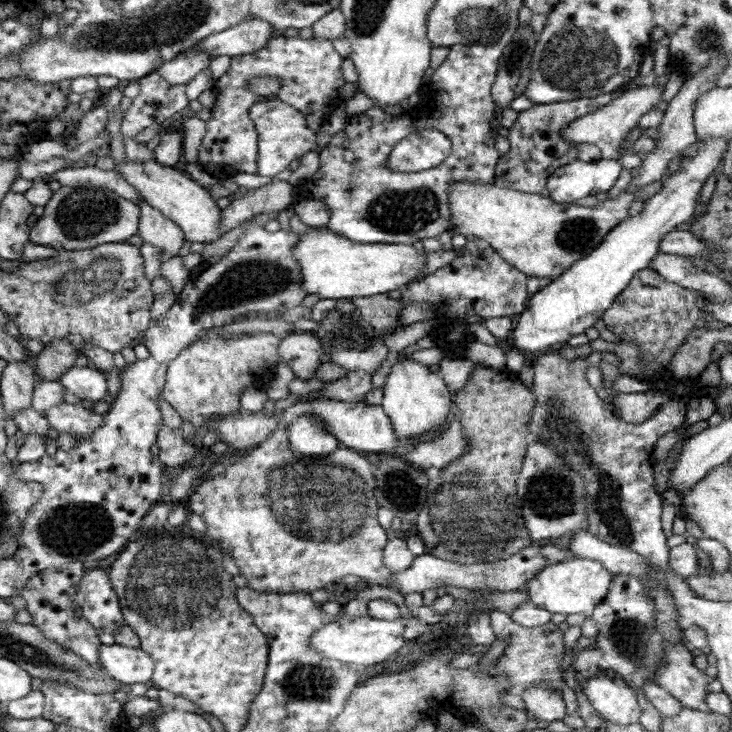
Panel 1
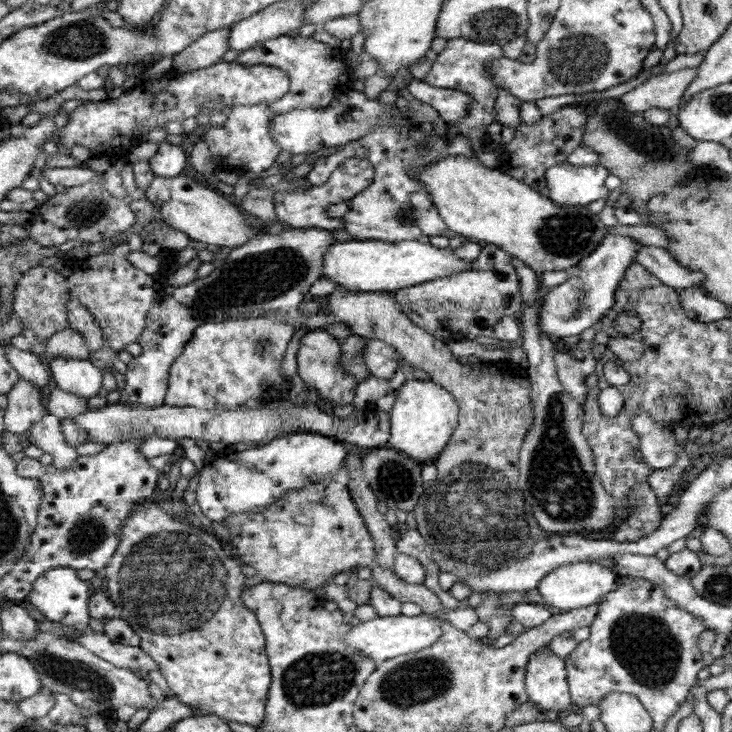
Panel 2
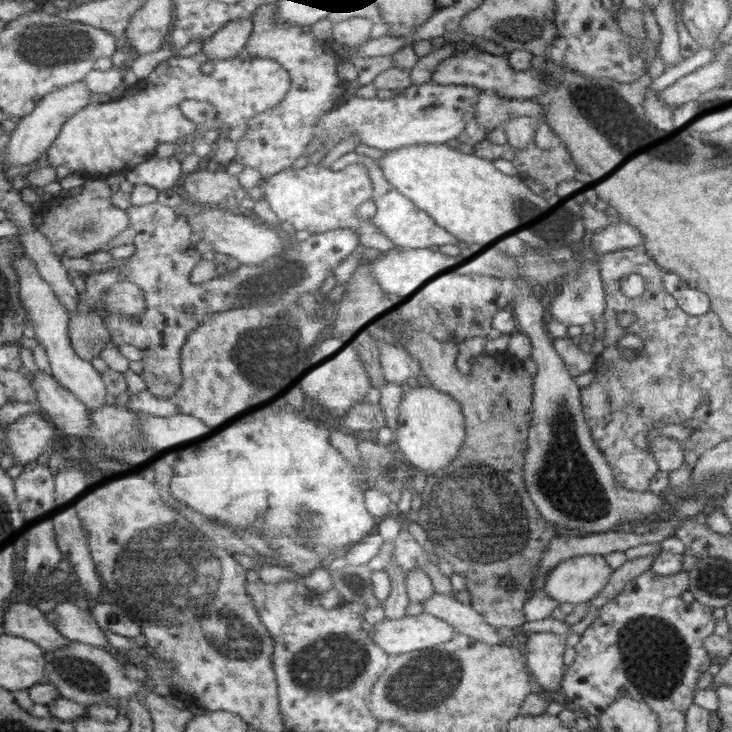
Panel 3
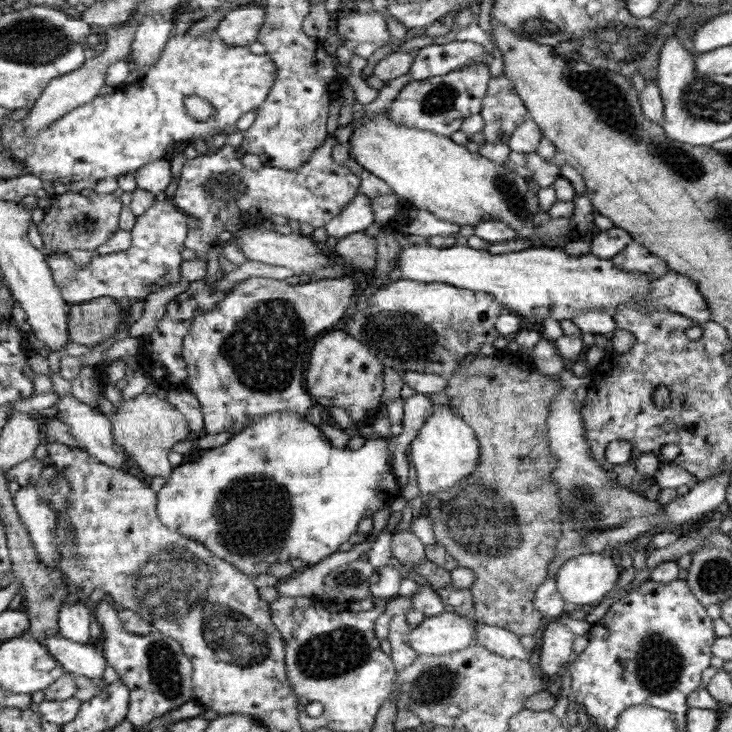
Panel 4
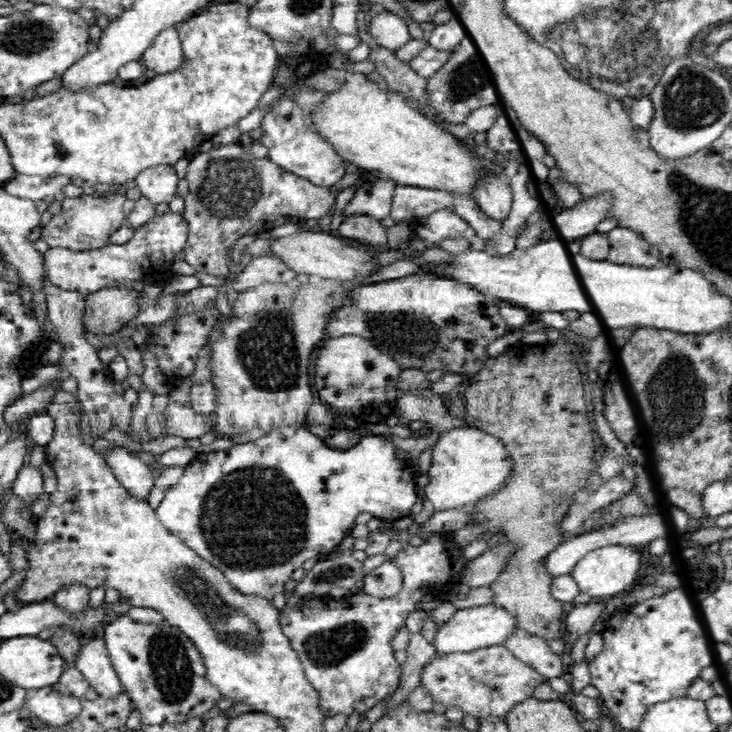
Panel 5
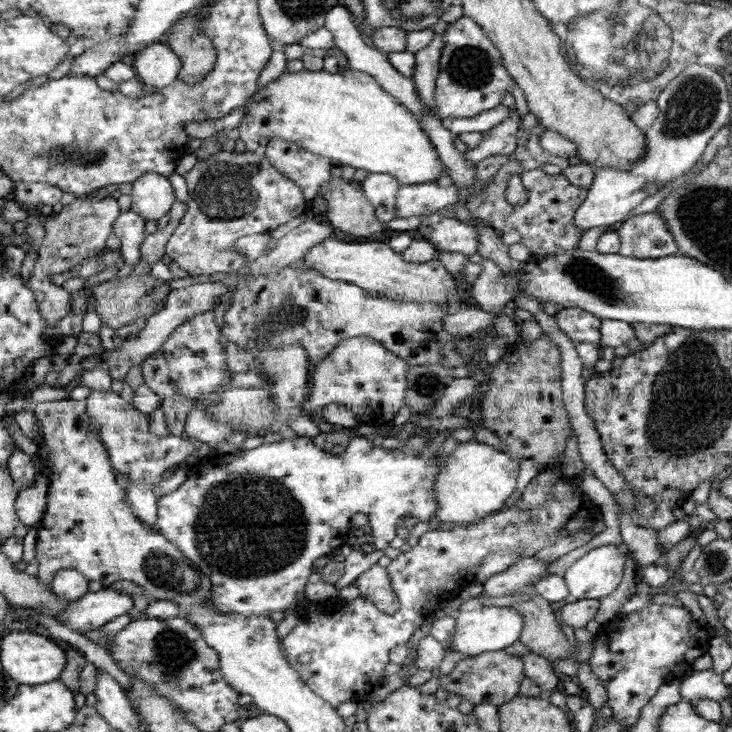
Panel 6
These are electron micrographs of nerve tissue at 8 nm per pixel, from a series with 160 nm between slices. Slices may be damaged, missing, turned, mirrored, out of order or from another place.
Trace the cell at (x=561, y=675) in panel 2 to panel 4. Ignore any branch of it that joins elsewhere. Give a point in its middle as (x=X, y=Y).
(x=556, y=648)

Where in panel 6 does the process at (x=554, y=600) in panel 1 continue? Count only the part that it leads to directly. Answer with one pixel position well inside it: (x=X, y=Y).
(x=597, y=575)

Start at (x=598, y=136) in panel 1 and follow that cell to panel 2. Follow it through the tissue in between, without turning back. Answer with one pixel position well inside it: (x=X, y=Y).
(x=666, y=92)

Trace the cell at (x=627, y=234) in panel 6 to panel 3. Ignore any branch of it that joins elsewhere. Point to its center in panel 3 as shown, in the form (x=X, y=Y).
(x=691, y=375)

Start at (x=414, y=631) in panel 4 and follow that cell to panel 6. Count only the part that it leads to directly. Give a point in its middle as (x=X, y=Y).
(x=490, y=630)

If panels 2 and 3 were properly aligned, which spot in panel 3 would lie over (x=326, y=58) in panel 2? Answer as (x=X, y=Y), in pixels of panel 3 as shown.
(x=328, y=62)

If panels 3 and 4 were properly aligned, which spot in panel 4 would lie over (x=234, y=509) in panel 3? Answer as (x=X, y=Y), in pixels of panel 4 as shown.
(x=239, y=518)

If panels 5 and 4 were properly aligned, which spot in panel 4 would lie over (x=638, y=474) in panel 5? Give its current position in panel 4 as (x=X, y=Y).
(x=618, y=483)

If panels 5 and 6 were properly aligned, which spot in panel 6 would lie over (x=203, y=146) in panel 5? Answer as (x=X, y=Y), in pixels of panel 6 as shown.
(x=197, y=149)

